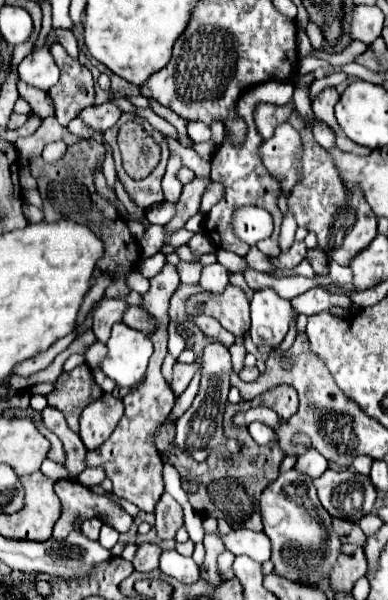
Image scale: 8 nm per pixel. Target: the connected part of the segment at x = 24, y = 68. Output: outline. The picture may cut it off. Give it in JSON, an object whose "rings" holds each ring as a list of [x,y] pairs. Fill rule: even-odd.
{"rings":[[[42,45],[38,49],[34,49],[32,53],[28,53],[22,63],[18,65],[18,75],[20,81],[38,87],[38,89],[50,89],[54,83],[58,83],[60,77],[60,69],[54,63],[54,57],[50,53],[48,45]]]}

